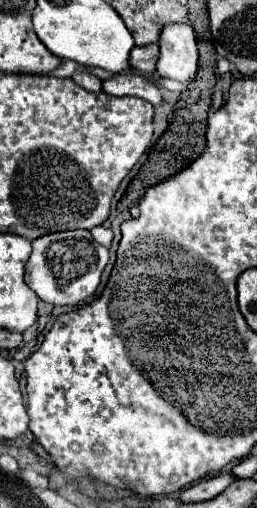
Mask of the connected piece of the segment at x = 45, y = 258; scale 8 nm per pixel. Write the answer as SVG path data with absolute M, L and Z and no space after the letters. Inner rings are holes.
M89 231L49 233L33 241L33 253L25 267L25 283L45 303L75 307L77 303L87 301L95 295L107 261L107 247L99 245Z

